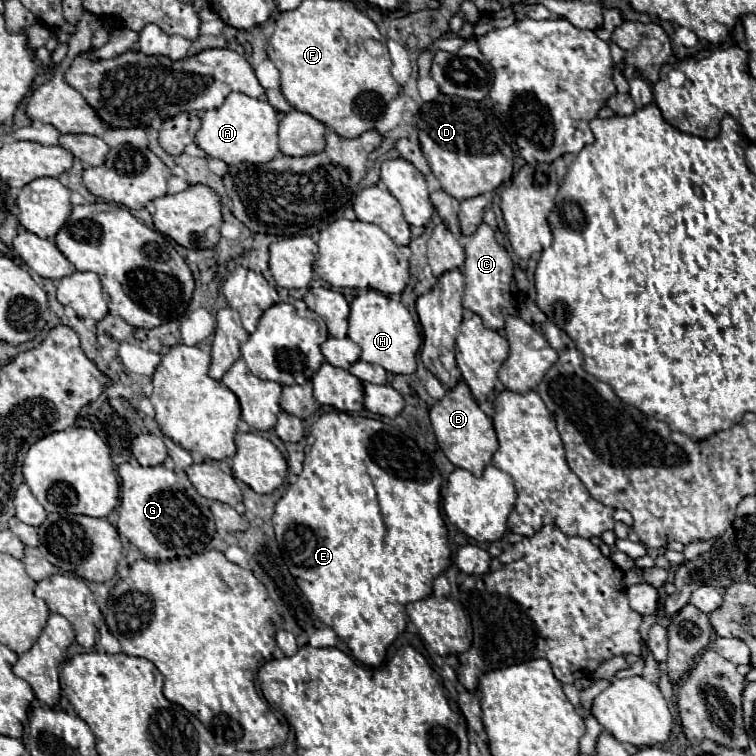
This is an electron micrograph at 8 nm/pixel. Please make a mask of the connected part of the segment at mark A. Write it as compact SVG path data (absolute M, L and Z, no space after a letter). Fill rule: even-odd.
M229 93L225 103L217 109L209 109L201 115L201 129L195 135L195 143L207 153L207 157L231 163L269 163L279 155L277 147L279 113L265 99L251 99L243 93Z

